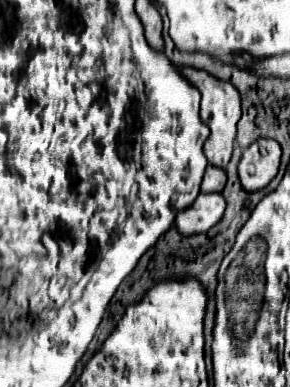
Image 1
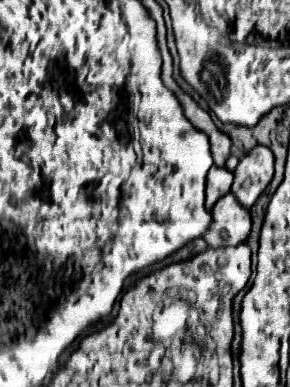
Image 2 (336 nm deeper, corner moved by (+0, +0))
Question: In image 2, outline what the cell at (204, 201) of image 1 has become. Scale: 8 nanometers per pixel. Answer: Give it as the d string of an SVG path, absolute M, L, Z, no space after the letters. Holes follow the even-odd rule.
M228 194L222 196L212 208L210 232L204 236L208 246L238 246L248 240L252 228L250 210L238 204L238 200Z

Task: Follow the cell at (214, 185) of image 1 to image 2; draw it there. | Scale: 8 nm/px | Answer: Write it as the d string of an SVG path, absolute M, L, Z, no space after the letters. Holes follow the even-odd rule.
M212 166L206 176L206 210L210 212L218 198L226 196L230 192L230 186L234 182L234 174L226 168Z

